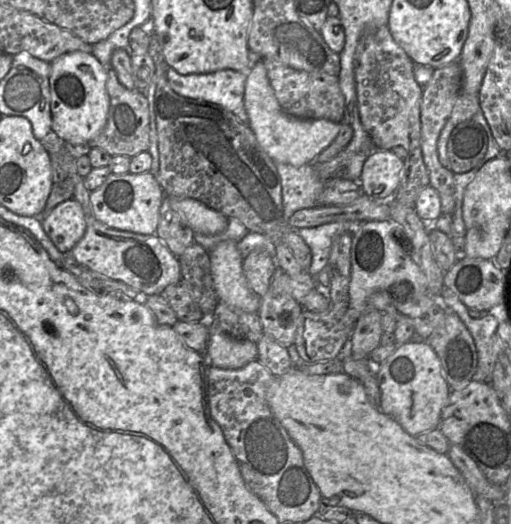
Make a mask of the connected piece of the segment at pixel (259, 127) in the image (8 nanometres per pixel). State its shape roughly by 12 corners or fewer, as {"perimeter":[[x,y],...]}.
{"perimeter":[[253,58],[244,86],[248,126],[275,163],[312,163],[341,124],[298,119],[279,105]]}

